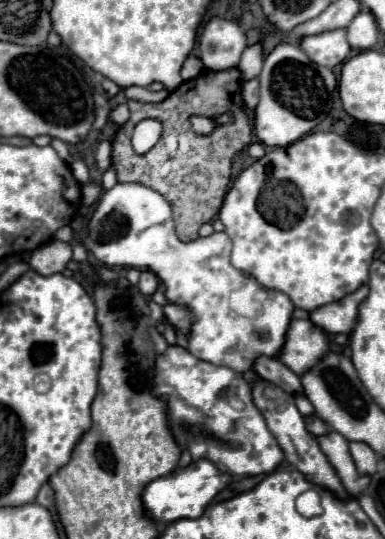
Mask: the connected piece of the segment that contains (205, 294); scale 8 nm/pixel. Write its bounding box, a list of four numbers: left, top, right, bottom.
[84,183,294,373]

